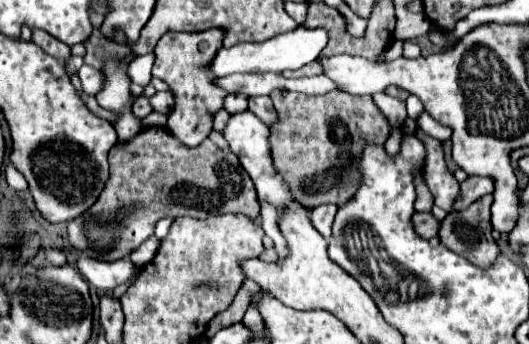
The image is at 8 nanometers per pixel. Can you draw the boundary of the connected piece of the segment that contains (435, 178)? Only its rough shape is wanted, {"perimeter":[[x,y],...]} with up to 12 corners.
{"perimeter":[[419,129],[415,135],[427,145],[425,183],[435,205],[447,213],[461,195],[461,185],[447,171],[441,143]]}

